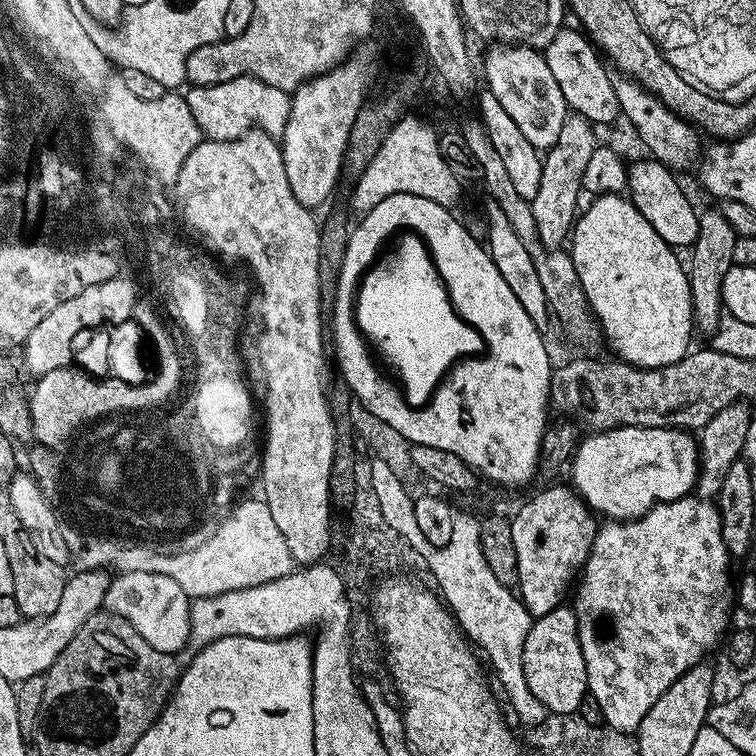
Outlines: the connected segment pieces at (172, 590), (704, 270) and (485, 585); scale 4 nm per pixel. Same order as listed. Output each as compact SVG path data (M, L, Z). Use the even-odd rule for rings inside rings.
M135 570L128 571L122 573L117 580L115 577L109 583L108 588L104 592L103 607L109 612L116 613L126 622L130 622L130 626L134 626L134 630L138 630L138 634L142 634L142 638L146 638L146 642L150 642L150 646L154 646L154 650L162 650L173 654L180 652L184 648L184 643L188 641L190 597L182 590L182 586L178 586L178 582L174 582L174 578L166 578L166 574L146 574Z
M717 209L704 210L700 215L699 234L690 249L688 261L691 282L692 318L697 333L711 334L718 330L718 322L723 315L721 302L722 278L733 266L734 242L737 234Z
M457 514L450 542L433 551L430 565L439 595L452 609L452 615L469 641L481 653L484 651L488 655L496 671L495 683L504 687L517 718L525 720L528 726L543 723L546 709L534 694L530 694L530 686L526 686L526 674L522 670L522 650L534 617L524 609L524 603L513 589L502 586L502 582L490 574L490 566L486 566L486 558L482 558L480 549L480 520Z

